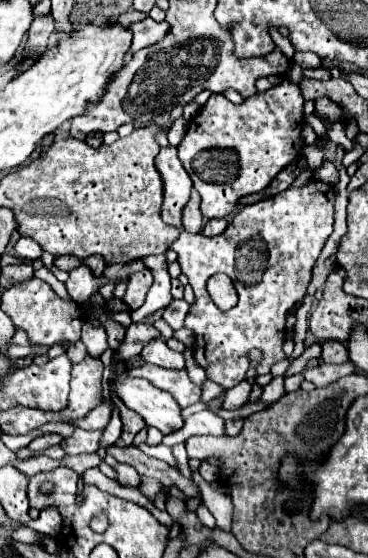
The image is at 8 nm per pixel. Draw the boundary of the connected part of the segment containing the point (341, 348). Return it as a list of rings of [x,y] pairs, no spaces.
[[[325,341],[323,345],[323,355],[321,359],[325,363],[347,363],[349,355],[347,355],[347,347],[339,341]]]

